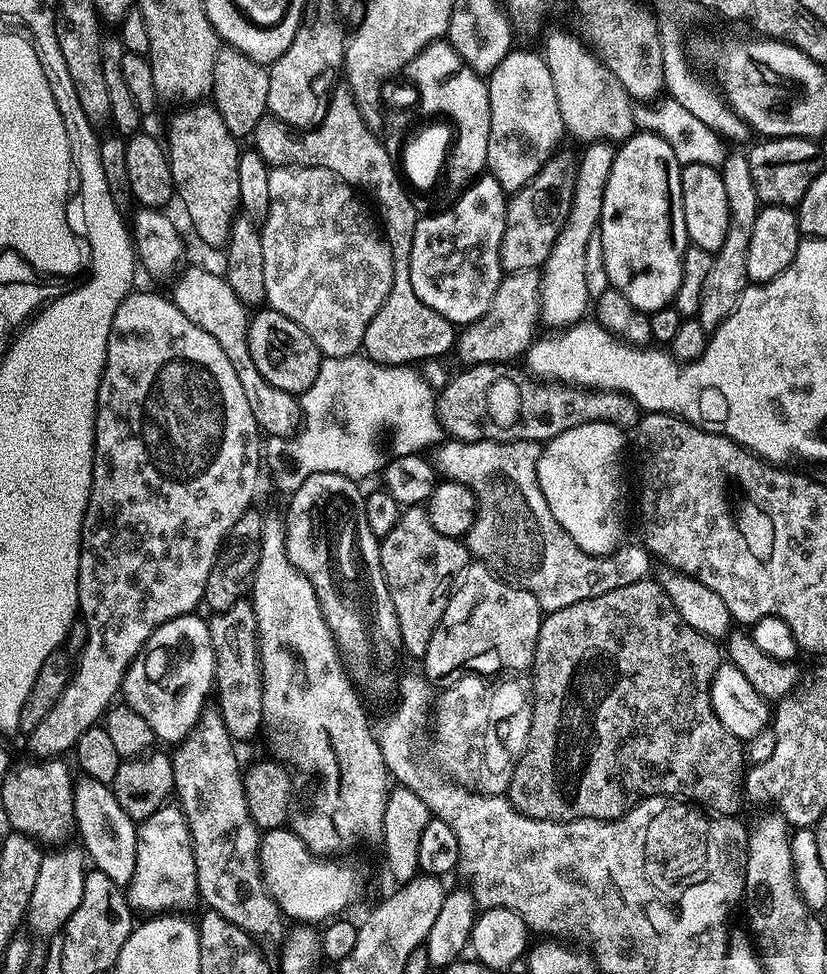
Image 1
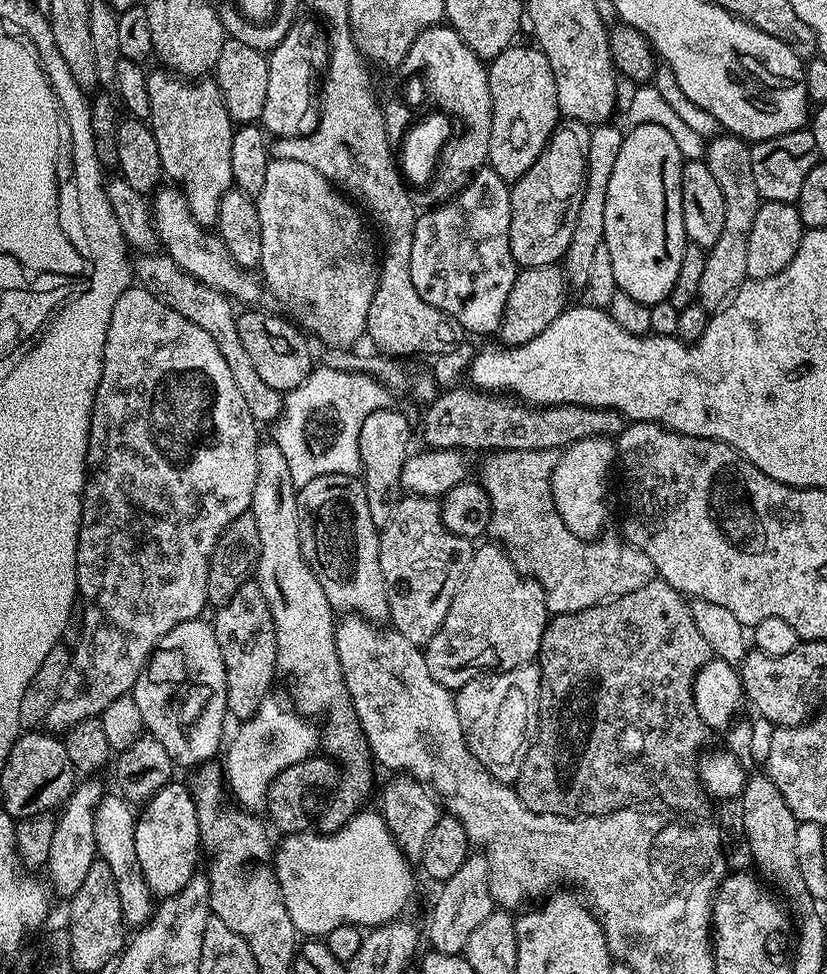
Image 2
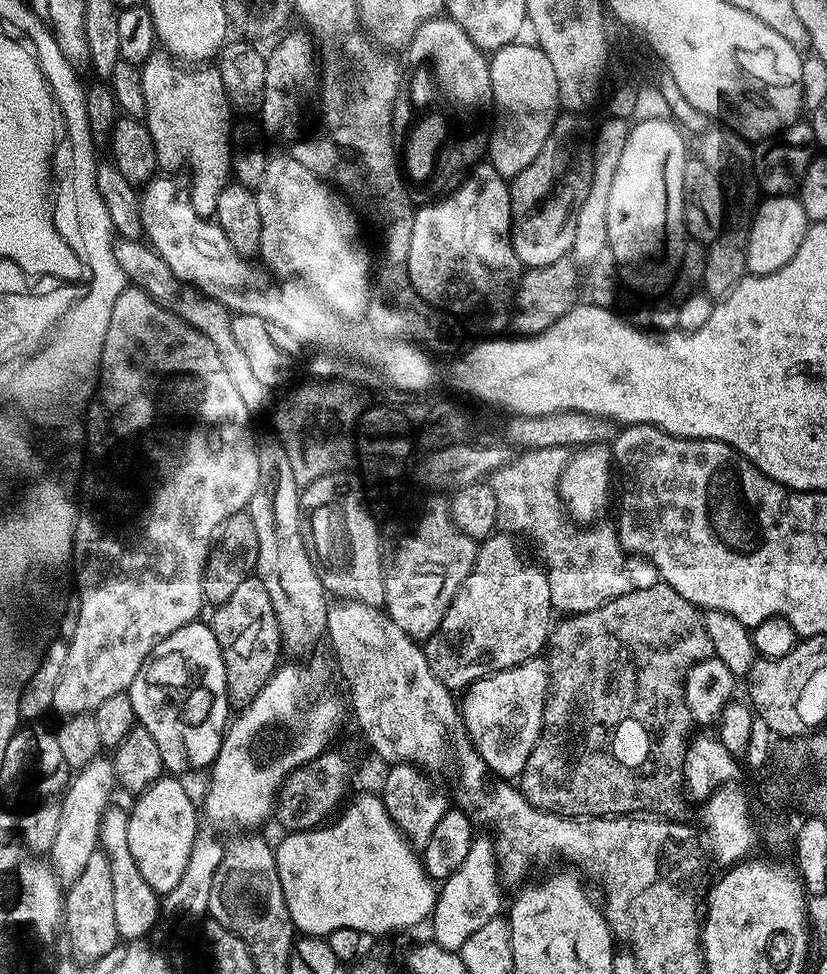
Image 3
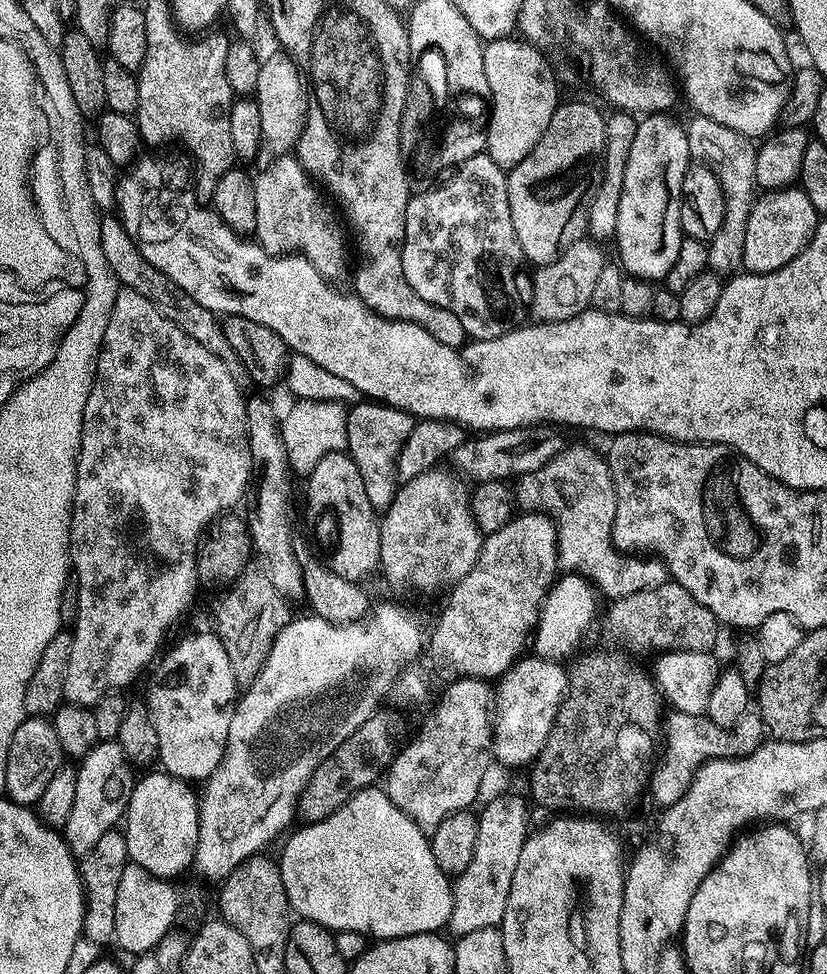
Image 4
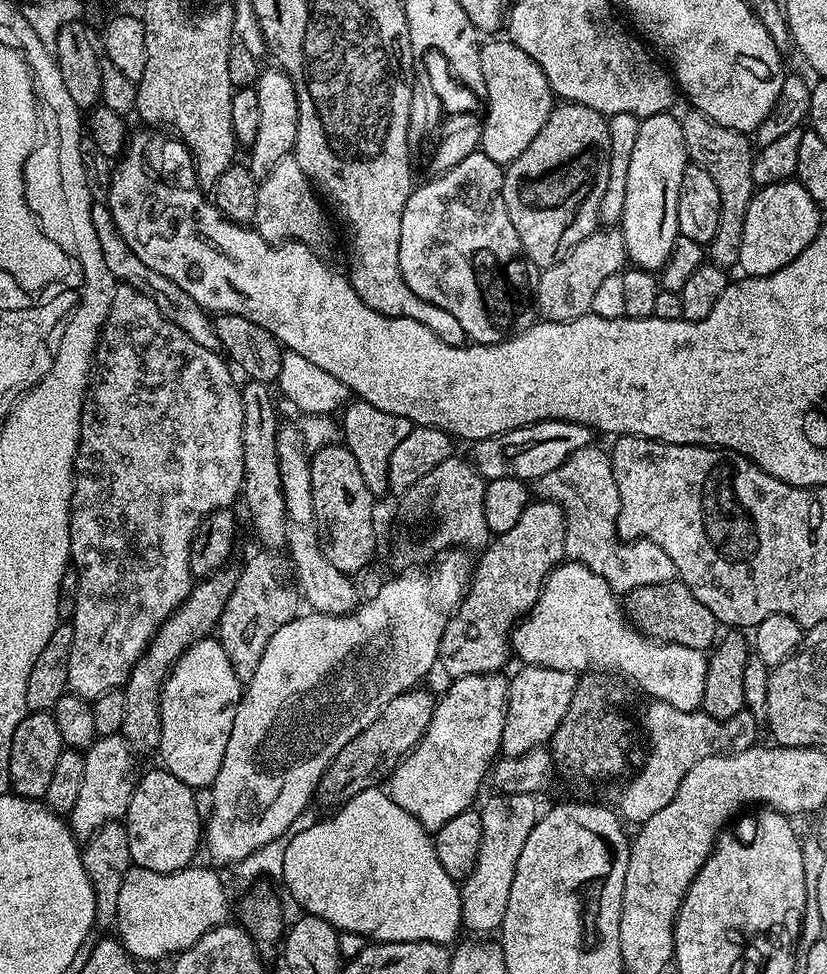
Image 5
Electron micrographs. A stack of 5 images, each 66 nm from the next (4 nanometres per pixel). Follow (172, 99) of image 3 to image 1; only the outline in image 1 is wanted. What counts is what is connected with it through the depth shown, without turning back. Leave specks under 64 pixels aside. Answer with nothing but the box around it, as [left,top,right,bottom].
[166,102,242,249]

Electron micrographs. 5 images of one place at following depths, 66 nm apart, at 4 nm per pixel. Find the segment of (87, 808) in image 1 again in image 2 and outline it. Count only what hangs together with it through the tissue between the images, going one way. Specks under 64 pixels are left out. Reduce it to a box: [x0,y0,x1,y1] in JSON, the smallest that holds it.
[94,794,154,928]

